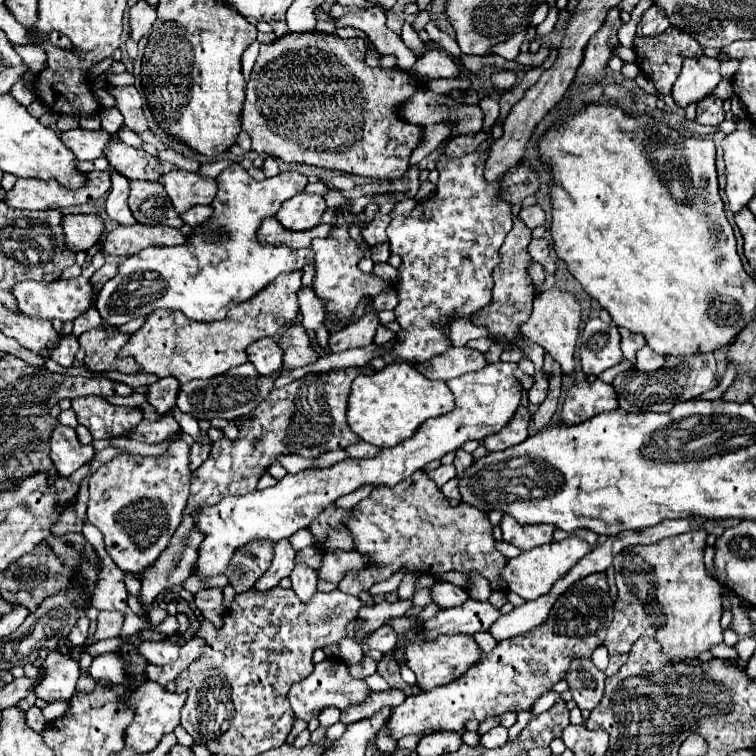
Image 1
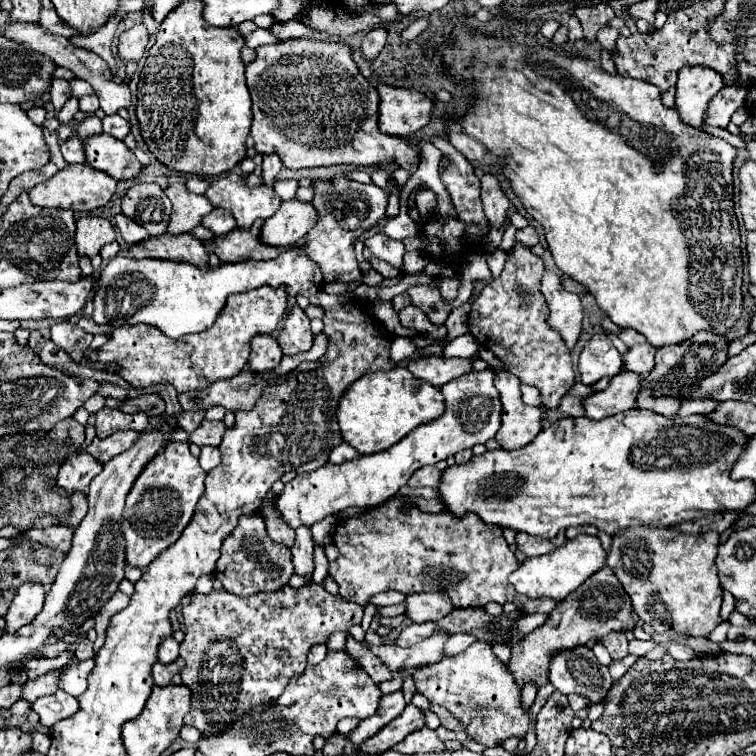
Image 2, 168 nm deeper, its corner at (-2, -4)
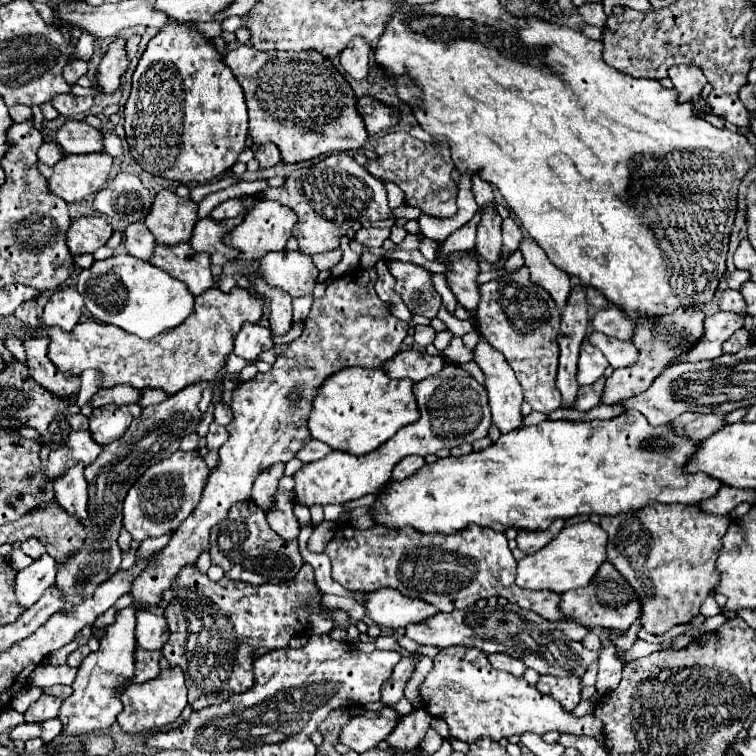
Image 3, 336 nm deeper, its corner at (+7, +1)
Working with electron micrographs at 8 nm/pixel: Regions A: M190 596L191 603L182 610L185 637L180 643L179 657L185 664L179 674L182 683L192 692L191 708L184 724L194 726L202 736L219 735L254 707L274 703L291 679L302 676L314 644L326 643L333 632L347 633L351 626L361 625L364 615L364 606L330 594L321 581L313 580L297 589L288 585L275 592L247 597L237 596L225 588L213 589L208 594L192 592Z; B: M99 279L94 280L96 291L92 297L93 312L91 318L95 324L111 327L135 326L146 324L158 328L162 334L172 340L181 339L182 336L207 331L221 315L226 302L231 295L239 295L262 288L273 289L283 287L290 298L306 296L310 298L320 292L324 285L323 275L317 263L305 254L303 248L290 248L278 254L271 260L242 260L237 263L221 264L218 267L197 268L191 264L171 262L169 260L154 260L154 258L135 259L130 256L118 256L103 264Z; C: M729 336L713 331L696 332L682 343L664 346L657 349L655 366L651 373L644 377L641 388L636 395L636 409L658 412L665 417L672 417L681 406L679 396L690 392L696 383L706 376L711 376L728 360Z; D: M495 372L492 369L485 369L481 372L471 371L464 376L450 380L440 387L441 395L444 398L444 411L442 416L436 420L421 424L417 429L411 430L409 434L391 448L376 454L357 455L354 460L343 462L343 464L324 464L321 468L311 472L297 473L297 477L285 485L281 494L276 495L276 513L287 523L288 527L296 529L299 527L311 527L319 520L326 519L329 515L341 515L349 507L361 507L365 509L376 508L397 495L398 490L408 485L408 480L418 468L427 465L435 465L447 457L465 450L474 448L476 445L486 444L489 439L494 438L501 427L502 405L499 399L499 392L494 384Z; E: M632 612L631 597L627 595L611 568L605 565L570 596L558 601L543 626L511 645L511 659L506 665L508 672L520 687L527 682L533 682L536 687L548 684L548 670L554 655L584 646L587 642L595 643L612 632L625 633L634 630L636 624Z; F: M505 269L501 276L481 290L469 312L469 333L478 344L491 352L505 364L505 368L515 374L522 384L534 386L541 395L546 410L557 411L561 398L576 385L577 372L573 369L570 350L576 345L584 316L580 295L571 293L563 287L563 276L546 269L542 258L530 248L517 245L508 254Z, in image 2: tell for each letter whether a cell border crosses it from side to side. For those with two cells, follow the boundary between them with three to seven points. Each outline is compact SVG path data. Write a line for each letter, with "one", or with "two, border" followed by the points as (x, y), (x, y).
A: one
B: one
C: one
D: one
E: one
F: two, border (545, 268), (540, 277), (539, 289), (547, 304), (547, 322), (559, 333), (570, 349)

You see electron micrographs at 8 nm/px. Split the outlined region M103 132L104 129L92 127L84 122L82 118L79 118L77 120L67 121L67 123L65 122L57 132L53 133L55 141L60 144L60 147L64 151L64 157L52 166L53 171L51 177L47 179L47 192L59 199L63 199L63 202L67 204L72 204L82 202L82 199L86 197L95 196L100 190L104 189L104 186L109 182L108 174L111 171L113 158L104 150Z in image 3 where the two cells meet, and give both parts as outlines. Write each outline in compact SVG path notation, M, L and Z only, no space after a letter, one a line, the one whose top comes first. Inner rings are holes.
M79 118L65 122L53 136L64 154L101 154L105 152L103 132Z
M104 152L101 154L64 154L64 157L52 166L51 177L47 179L47 192L55 195L67 204L82 202L89 196L95 196L107 185L113 158Z

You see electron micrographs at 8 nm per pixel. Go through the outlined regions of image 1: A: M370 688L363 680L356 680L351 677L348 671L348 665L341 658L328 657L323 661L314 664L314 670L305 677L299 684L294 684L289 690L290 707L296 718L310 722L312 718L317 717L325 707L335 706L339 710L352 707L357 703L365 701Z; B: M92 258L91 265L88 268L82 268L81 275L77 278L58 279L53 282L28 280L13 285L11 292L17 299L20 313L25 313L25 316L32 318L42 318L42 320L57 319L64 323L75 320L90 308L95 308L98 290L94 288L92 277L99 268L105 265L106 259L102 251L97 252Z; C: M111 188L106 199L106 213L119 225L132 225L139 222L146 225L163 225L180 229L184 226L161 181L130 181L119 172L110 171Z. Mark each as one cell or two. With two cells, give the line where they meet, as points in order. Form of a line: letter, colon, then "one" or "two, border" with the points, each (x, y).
A: one
B: one
C: two, border (130, 181), (127, 205), (136, 221)

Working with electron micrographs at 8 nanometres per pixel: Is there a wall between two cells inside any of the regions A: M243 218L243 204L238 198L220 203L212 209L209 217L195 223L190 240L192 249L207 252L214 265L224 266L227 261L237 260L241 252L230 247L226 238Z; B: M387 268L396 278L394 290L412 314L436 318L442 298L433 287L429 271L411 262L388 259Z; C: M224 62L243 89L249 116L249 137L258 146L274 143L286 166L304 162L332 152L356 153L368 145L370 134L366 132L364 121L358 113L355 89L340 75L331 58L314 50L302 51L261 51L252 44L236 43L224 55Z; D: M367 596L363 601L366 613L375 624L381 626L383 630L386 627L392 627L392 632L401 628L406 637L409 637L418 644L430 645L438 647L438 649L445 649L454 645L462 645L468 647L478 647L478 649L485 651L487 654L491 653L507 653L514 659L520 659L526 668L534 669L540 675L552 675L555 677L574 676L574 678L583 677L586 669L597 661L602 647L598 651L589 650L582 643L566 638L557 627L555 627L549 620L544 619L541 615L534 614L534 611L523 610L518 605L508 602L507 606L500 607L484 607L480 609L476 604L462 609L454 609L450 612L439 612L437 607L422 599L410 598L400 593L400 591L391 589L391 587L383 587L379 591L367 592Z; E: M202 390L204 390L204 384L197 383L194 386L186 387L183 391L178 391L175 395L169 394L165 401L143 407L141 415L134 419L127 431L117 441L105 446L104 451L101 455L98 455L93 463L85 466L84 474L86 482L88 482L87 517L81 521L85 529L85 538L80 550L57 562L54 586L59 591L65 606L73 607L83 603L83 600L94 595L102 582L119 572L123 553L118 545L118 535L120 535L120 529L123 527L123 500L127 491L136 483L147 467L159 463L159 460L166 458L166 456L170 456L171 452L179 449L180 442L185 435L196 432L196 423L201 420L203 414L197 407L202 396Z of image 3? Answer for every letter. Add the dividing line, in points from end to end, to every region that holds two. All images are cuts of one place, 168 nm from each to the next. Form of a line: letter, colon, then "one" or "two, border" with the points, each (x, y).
A: two, border (243, 214), (240, 213), (219, 222), (209, 217)
B: one
C: one
D: two, border (439, 612), (419, 622), (410, 622), (404, 629)
E: one

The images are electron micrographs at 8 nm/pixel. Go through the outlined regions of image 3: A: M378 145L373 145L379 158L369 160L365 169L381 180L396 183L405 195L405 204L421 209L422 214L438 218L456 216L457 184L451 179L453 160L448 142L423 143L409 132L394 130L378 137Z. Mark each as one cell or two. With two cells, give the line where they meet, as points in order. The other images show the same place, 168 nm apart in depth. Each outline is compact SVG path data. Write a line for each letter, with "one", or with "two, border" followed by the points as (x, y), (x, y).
A: one

